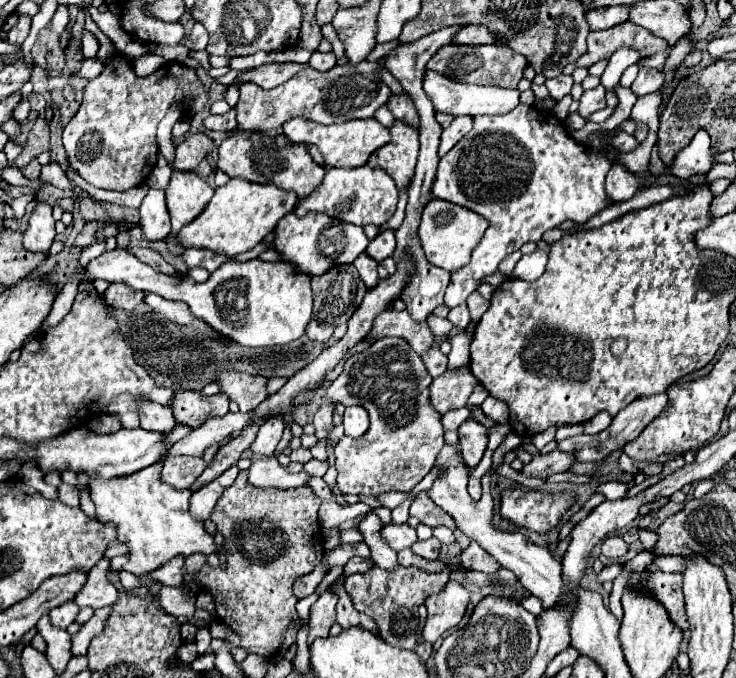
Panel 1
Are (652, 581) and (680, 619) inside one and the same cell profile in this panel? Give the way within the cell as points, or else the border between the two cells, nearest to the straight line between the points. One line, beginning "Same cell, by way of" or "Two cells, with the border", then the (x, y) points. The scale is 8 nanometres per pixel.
Same cell, by way of (666, 599)

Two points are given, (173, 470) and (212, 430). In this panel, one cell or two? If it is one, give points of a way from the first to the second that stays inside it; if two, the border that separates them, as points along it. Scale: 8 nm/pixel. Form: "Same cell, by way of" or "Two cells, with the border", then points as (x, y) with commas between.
Two cells, with the border (164, 457), (168, 457), (171, 455), (194, 455), (202, 457)

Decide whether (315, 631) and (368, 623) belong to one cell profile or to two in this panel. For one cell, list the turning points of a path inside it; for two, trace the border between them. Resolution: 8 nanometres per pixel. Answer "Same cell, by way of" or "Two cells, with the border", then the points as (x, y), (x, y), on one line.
Two cells, with the border (329, 589), (334, 590), (336, 596), (338, 597), (338, 603), (336, 608), (337, 622)

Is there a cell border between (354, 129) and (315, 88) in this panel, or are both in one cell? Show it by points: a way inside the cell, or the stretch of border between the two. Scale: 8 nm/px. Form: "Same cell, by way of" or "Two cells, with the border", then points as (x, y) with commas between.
Two cells, with the border (280, 132), (282, 126), (292, 118), (304, 118), (304, 120), (325, 125), (344, 123), (353, 119), (373, 119)

